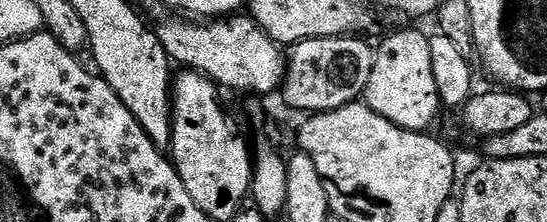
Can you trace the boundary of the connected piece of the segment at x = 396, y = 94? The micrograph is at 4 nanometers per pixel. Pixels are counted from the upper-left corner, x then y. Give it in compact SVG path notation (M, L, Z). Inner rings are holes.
M406 28L403 32L392 33L382 45L377 45L372 78L368 78L364 102L372 110L376 110L376 114L388 118L388 122L396 126L413 132L426 132L429 129L429 124L437 118L438 112L440 113L442 103L436 94L436 77L432 74L432 46L427 33Z

